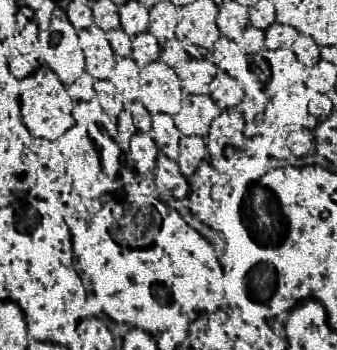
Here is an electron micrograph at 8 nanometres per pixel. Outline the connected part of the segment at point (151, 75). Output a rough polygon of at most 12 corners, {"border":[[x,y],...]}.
{"border":[[164,62],[144,68],[140,102],[176,116],[190,92]]}

